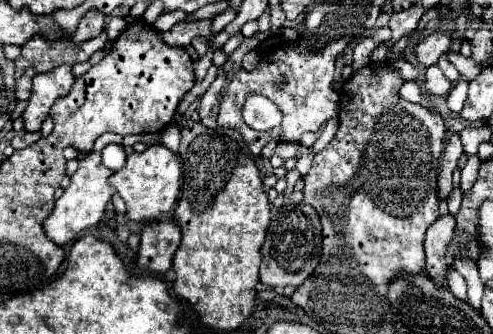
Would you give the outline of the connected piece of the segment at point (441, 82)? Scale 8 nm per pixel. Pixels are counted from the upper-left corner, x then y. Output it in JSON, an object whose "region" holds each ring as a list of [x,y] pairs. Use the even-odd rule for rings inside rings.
{"region":[[[437,64],[427,66],[423,74],[423,90],[431,96],[447,96],[453,88],[453,82],[445,78],[441,68]]]}

